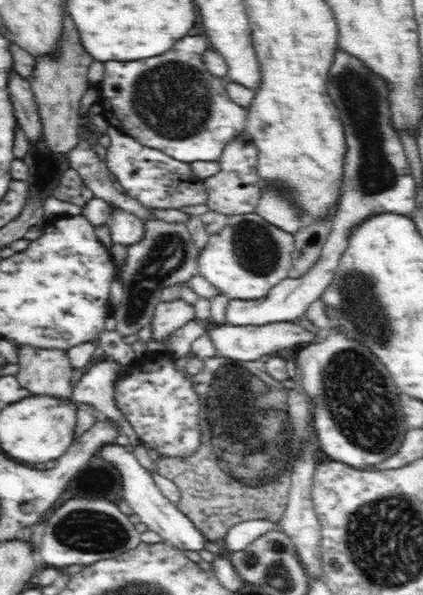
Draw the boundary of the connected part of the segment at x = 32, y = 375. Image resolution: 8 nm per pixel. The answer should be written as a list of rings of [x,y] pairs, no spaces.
[[[28,345],[18,347],[19,373],[16,380],[32,395],[50,395],[66,398],[73,392],[70,388],[72,368],[67,352],[62,348],[36,348]]]

